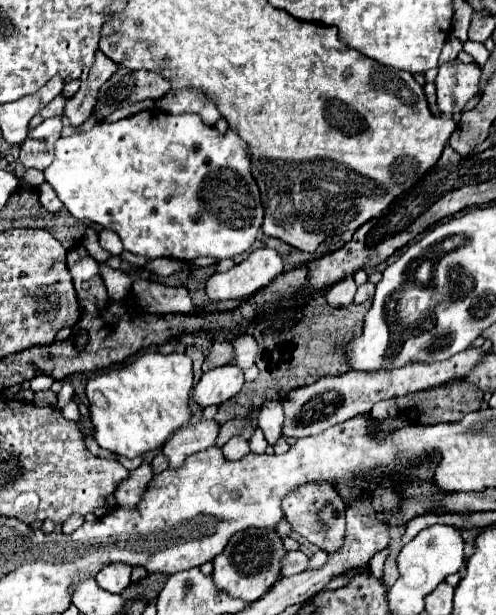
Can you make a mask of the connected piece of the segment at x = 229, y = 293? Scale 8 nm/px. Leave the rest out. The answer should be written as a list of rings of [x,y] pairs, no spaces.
[[[258,248],[246,260],[228,272],[214,274],[206,282],[206,294],[212,300],[240,300],[266,288],[282,274],[282,258],[272,248]]]

